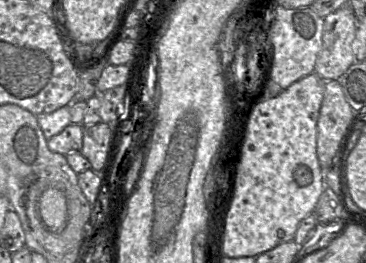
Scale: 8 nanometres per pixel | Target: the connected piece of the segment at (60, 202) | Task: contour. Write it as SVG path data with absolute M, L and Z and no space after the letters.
M49 188L40 198L40 217L45 229L52 233L62 232L67 225L67 201L63 192Z

